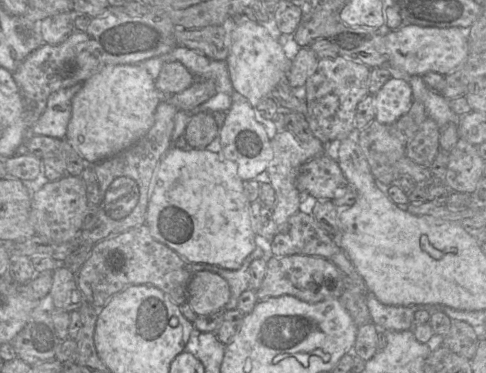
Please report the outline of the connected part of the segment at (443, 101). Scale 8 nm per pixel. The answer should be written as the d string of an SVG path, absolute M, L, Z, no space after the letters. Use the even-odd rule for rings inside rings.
M404 76L412 89L413 100L421 102L426 111L426 116L433 119L439 127L448 123L458 125L459 115L450 107L449 100L439 92L429 89L424 83L422 76Z

